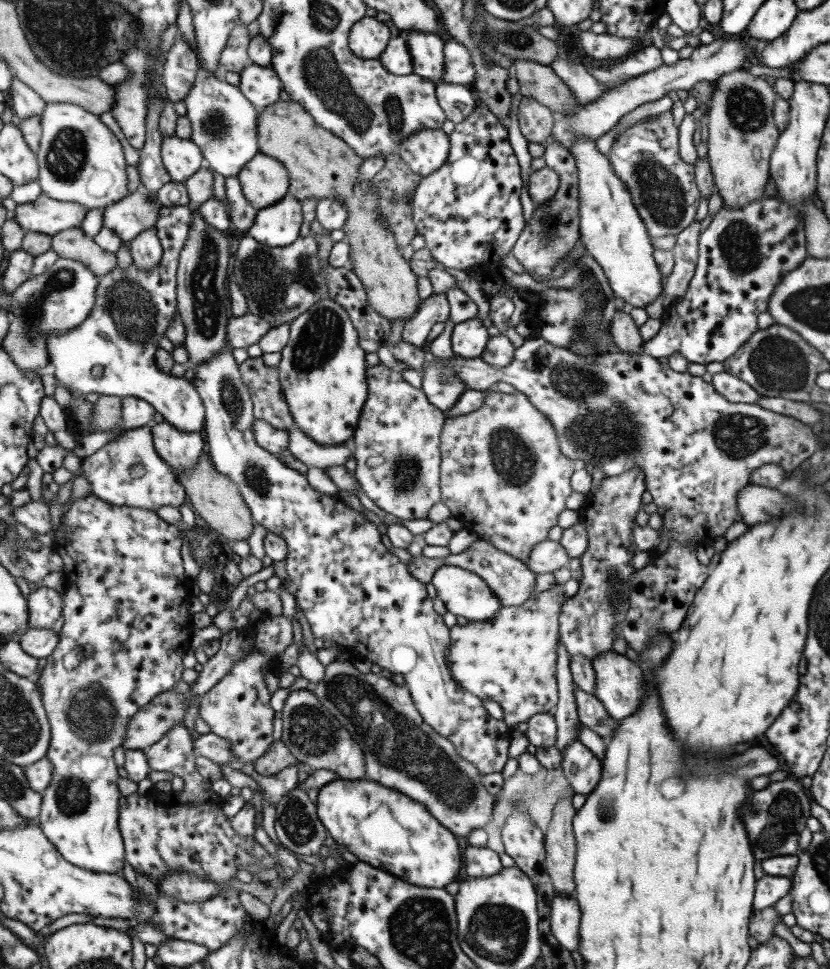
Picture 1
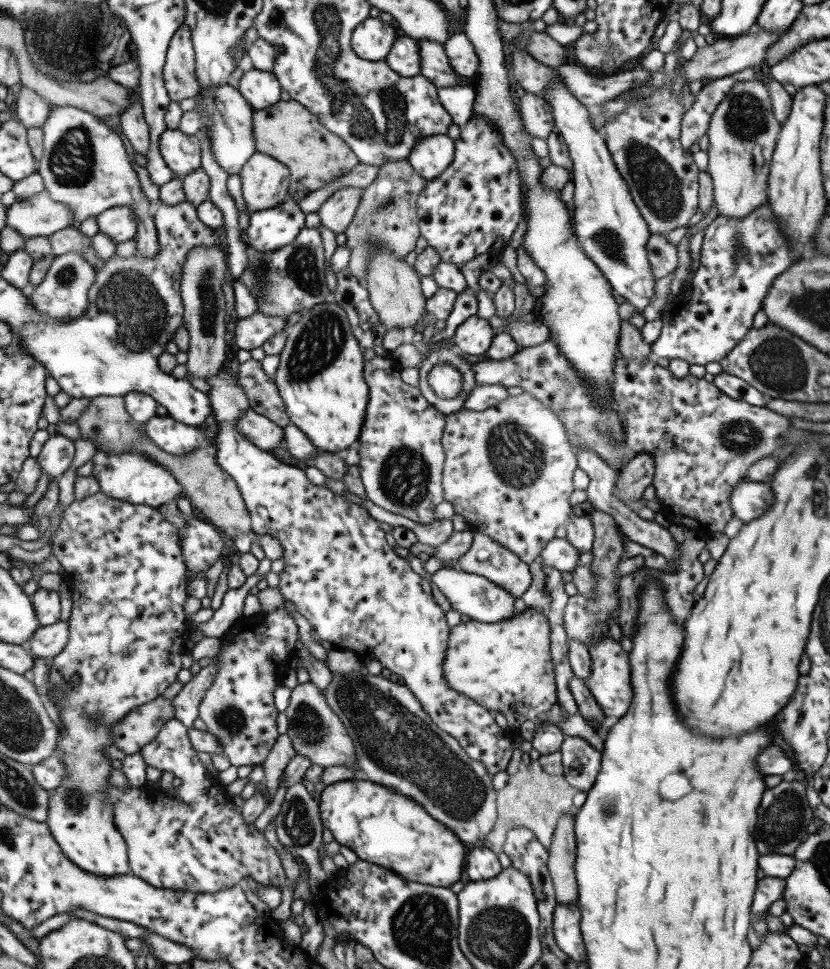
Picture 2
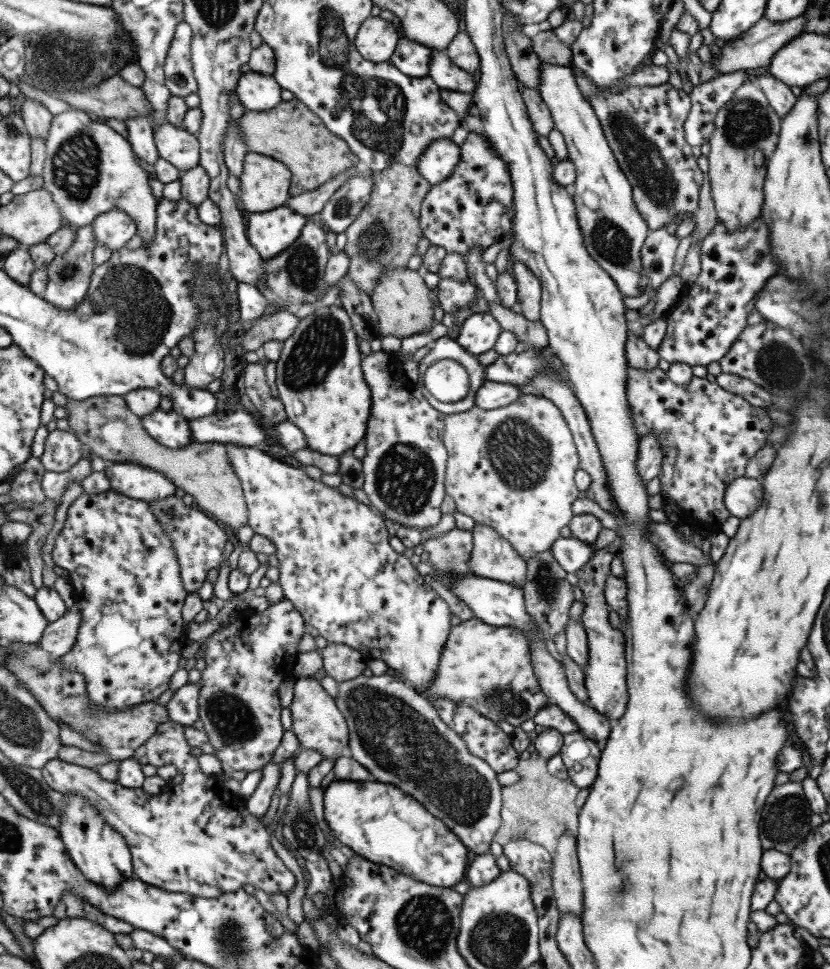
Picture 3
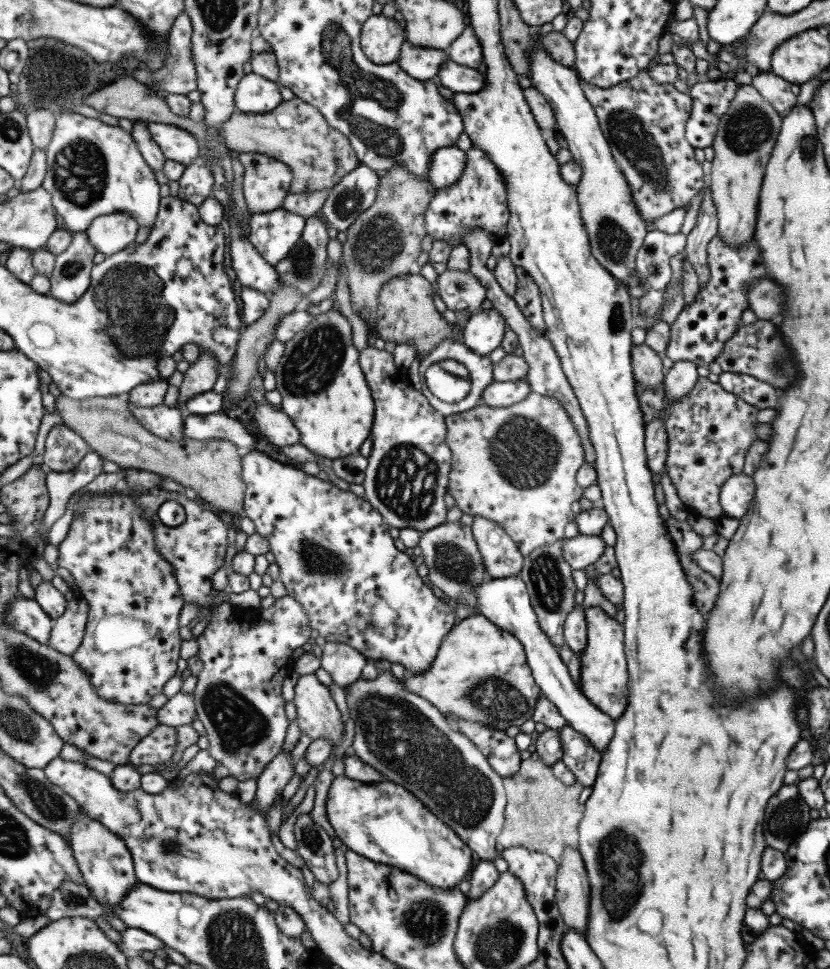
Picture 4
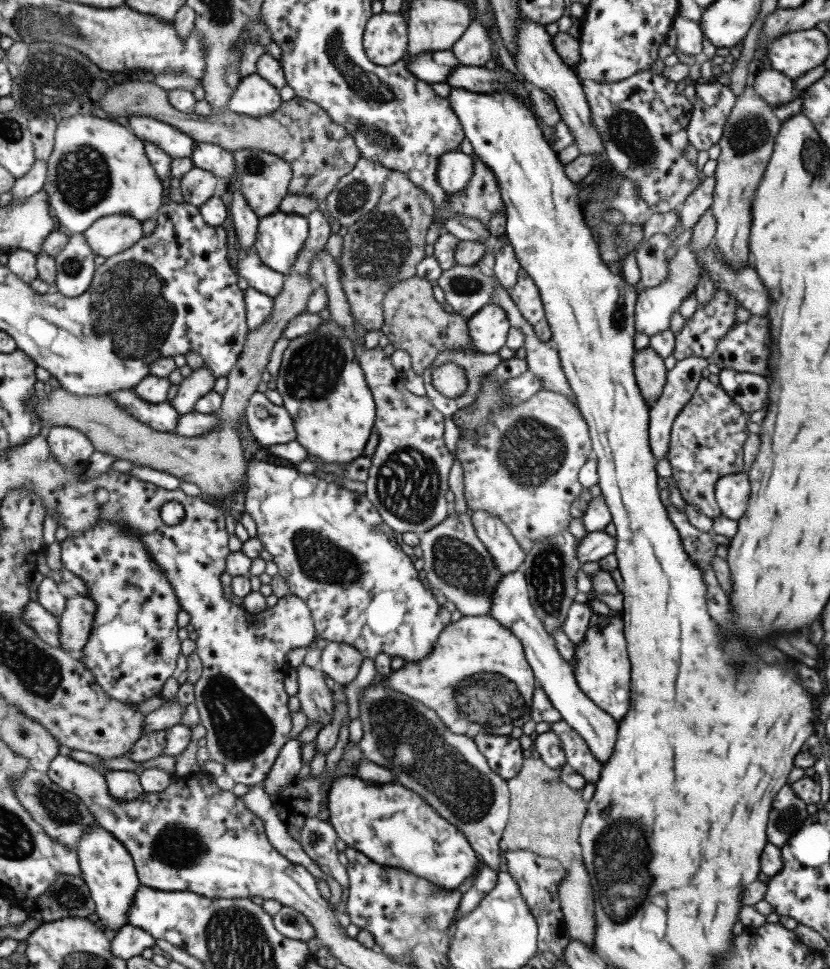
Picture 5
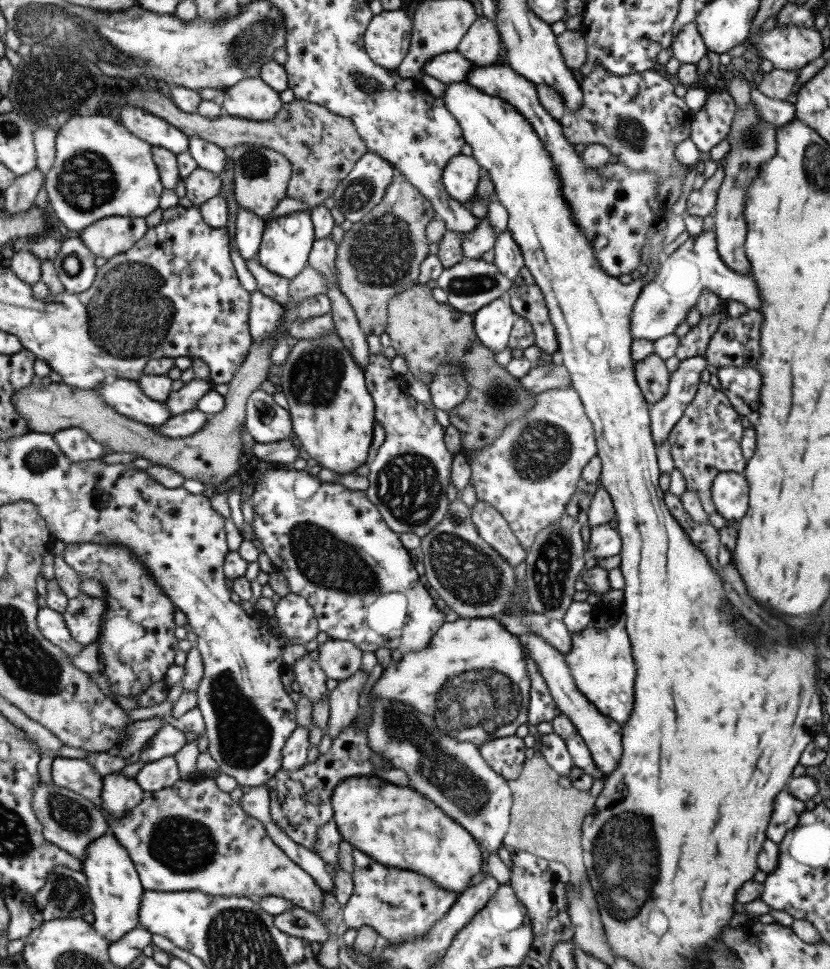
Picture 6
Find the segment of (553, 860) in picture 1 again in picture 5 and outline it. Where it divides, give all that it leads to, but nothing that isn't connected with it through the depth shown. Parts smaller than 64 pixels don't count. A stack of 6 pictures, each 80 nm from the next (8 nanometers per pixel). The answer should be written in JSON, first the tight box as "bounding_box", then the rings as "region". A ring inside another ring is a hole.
{"bounding_box":[557,859,595,951],"region":[[[579,859],[572,861],[571,868],[566,870],[567,874],[557,889],[560,911],[569,937],[595,951],[594,890],[591,890],[588,873],[582,862]]]}

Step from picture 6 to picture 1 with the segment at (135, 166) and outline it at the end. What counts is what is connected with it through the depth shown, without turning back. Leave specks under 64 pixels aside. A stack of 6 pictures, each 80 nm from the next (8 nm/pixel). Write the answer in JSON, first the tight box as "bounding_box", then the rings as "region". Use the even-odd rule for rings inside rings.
{"bounding_box":[38,103,162,270],"region":[[[47,103],[42,114],[42,139],[38,152],[40,175],[38,181],[42,189],[51,198],[79,203],[88,210],[105,209],[129,196],[129,177],[125,169],[125,160],[119,141],[107,124],[103,124],[99,115],[89,112],[86,108],[75,103]],[[153,228],[139,233],[129,241],[132,264],[139,270],[151,270],[162,258],[162,245]]]}

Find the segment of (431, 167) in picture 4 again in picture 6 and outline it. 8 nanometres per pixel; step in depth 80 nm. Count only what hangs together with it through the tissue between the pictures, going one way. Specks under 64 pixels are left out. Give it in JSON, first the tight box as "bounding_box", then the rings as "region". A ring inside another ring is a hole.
{"bounding_box":[441,153,482,204],"region":[[[461,153],[449,158],[443,167],[441,182],[445,192],[461,204],[470,202],[471,195],[475,192],[477,181],[482,173],[475,159]]]}

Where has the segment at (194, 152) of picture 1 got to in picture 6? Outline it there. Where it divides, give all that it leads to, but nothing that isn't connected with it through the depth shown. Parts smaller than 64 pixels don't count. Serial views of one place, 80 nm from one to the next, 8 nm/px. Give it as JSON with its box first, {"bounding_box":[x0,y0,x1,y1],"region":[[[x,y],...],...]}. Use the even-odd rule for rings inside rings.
{"bounding_box":[118,105,190,155],"region":[[[123,105],[119,108],[118,123],[131,134],[136,134],[140,139],[150,143],[153,148],[164,148],[174,155],[189,148],[190,137],[158,115],[149,114],[139,108]]]}

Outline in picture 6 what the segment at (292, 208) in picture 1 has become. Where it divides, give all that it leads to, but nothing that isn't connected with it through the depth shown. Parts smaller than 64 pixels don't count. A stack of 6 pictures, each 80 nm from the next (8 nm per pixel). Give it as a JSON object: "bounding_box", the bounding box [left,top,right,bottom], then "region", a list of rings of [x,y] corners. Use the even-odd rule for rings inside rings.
{"bounding_box":[256,211,313,280],"region":[[[295,211],[264,221],[261,242],[256,256],[263,268],[289,280],[305,268],[313,241],[313,225],[309,211]]]}

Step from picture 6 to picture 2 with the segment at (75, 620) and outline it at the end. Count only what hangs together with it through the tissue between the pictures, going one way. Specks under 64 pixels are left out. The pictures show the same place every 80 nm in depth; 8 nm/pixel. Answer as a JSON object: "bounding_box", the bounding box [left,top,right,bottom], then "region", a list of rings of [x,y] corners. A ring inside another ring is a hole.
{"bounding_box":[28,620,70,661],"region":[[[68,620],[59,621],[49,626],[42,626],[28,642],[30,649],[38,658],[50,661],[66,648],[70,634]]]}

